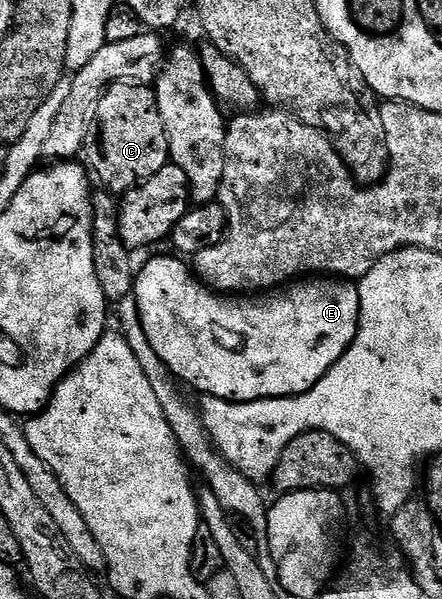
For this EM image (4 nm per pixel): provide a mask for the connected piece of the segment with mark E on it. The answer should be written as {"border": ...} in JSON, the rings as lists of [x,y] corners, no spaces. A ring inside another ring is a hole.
{"border":[[[179,257],[152,258],[145,266],[139,267],[136,275],[136,289],[134,291],[138,312],[141,316],[142,328],[145,329],[146,339],[150,342],[151,348],[158,354],[162,364],[176,380],[179,380],[185,387],[193,386],[197,395],[209,398],[225,398],[228,402],[253,402],[254,400],[266,400],[267,398],[295,398],[298,394],[305,394],[338,360],[348,351],[350,344],[355,340],[356,333],[360,327],[360,287],[352,280],[296,280],[291,284],[285,284],[271,292],[261,293],[259,296],[229,296],[224,292],[217,292],[204,285],[196,277],[193,267],[188,266],[187,261]]]}

